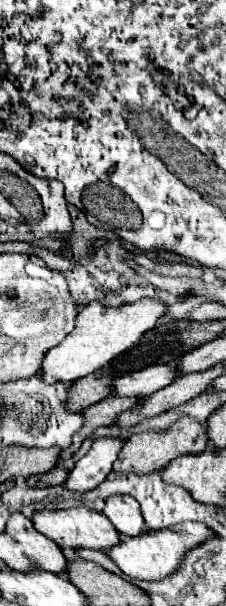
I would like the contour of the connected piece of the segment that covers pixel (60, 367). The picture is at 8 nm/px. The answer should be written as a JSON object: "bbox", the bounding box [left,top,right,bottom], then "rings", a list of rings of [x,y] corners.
{"bbox":[42,297,166,383],"rings":[[[148,297],[138,299],[138,301],[134,301],[134,303],[124,303],[124,305],[120,305],[118,309],[116,309],[116,307],[106,307],[106,305],[102,305],[100,301],[92,301],[92,303],[84,305],[84,309],[82,309],[82,311],[78,313],[78,317],[76,317],[76,327],[74,327],[74,331],[68,333],[68,335],[64,337],[64,341],[62,341],[58,347],[54,347],[54,349],[50,349],[50,351],[46,353],[46,357],[44,357],[44,361],[42,361],[44,379],[46,379],[48,383],[56,383],[56,381],[68,381],[68,383],[72,383],[72,381],[76,381],[76,379],[80,379],[80,377],[90,375],[90,373],[96,371],[96,369],[102,369],[102,367],[104,367],[106,363],[110,363],[114,357],[118,357],[120,353],[124,353],[124,351],[128,351],[132,345],[136,345],[138,339],[140,339],[146,331],[152,331],[152,329],[156,327],[158,319],[164,315],[164,311],[166,311],[166,305],[164,305],[160,299],[148,299]]]}

